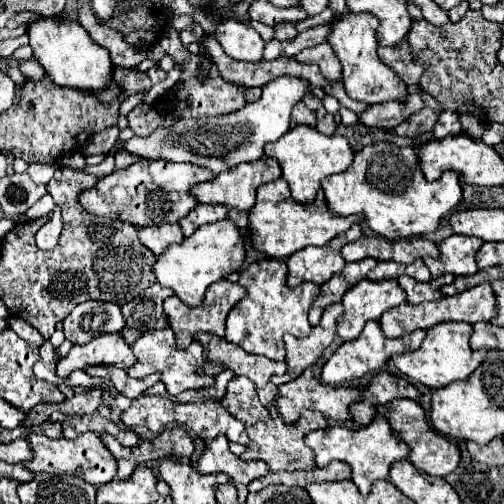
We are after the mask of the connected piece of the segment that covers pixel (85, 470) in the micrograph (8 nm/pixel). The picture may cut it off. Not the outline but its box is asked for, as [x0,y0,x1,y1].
[23,432,117,488]

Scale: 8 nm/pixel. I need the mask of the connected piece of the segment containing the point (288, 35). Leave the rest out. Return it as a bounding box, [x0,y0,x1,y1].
[273,22,297,40]

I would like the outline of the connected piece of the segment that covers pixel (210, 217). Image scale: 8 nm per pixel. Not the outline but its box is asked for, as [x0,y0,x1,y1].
[179,204,227,236]

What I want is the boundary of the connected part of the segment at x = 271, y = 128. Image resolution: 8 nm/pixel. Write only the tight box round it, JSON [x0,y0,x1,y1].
[125,76,307,174]

